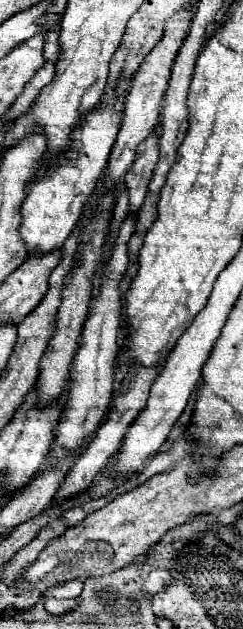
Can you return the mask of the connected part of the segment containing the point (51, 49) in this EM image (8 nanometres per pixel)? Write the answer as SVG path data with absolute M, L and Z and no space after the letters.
M48 31L46 33L46 43L44 43L44 59L56 63L60 55L60 37L57 31Z

